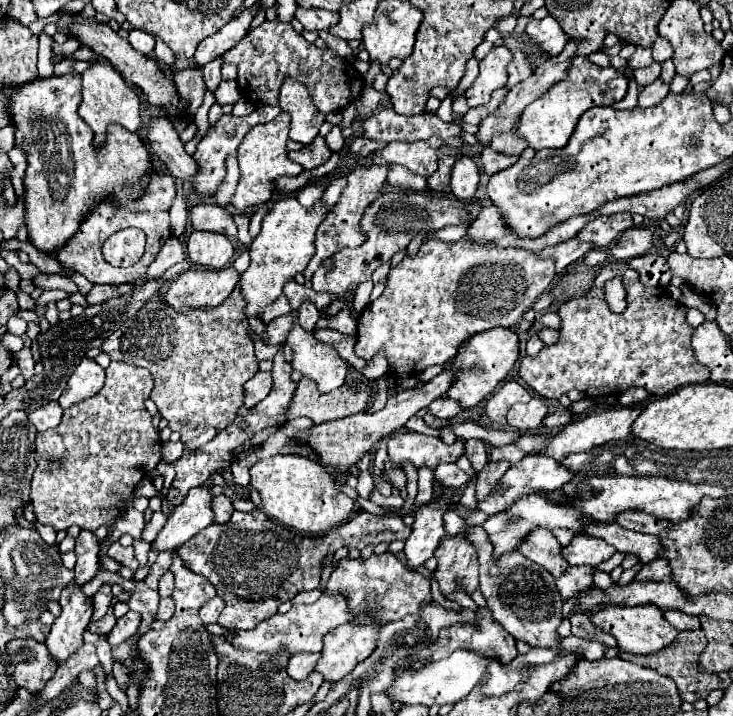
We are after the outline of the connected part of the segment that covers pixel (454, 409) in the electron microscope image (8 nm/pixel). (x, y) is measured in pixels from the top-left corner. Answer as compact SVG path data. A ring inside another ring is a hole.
M441 397L441 399L435 399L431 405L429 405L429 413L433 413L435 417L441 417L441 419L455 419L459 413L463 411L463 405L461 403L455 403L453 399L449 397Z

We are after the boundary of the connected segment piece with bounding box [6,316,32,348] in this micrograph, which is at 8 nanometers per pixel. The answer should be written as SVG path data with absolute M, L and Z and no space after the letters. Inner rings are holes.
M13 316L9 319L6 326L9 333L22 337L25 347L31 347L32 341L26 334L27 322L24 319L18 316Z

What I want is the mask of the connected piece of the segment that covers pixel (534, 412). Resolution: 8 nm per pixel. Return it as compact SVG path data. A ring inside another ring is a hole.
M533 397L529 403L517 403L515 407L511 407L509 415L507 415L507 421L509 425L519 431L519 433L525 433L525 431L535 431L543 425L543 419L547 417L547 407L541 399Z

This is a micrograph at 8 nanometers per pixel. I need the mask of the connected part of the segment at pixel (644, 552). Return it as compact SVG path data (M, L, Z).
M587 523L587 535L605 539L617 551L637 555L637 559L641 563L651 563L653 559L659 557L659 551L661 551L659 537L627 531L617 523L609 523L609 525L605 525L605 523Z

